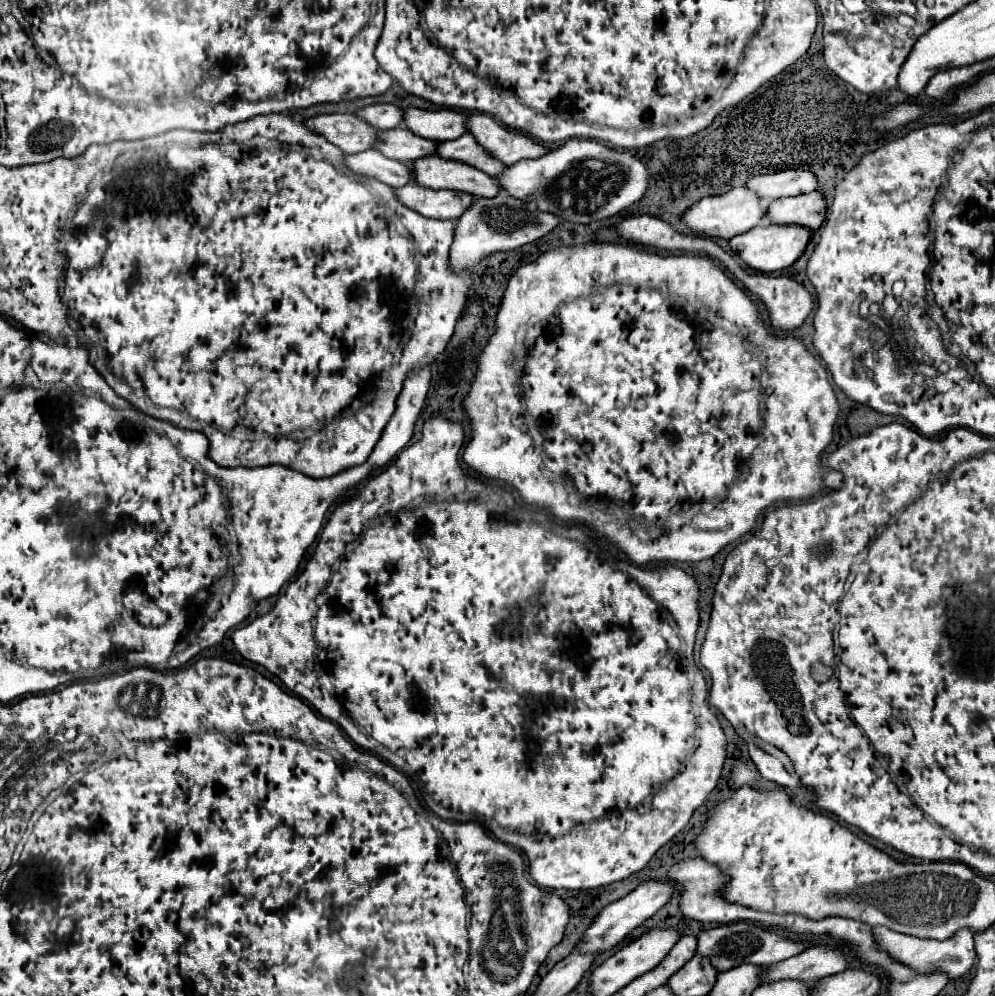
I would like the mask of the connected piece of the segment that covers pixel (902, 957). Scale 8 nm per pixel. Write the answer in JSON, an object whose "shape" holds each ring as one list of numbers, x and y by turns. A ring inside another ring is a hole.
{"shape":[[872,927,872,937,876,941,876,947,884,953,888,953,894,961,908,965,912,969,916,969,918,973,944,973,948,979,956,979,962,977,964,973,970,971,970,967,974,965,976,959,976,951,974,951,974,935,966,929,960,929,952,939,946,941,928,941,928,939,916,939,910,935,898,935,896,931,890,931,888,927]]}

